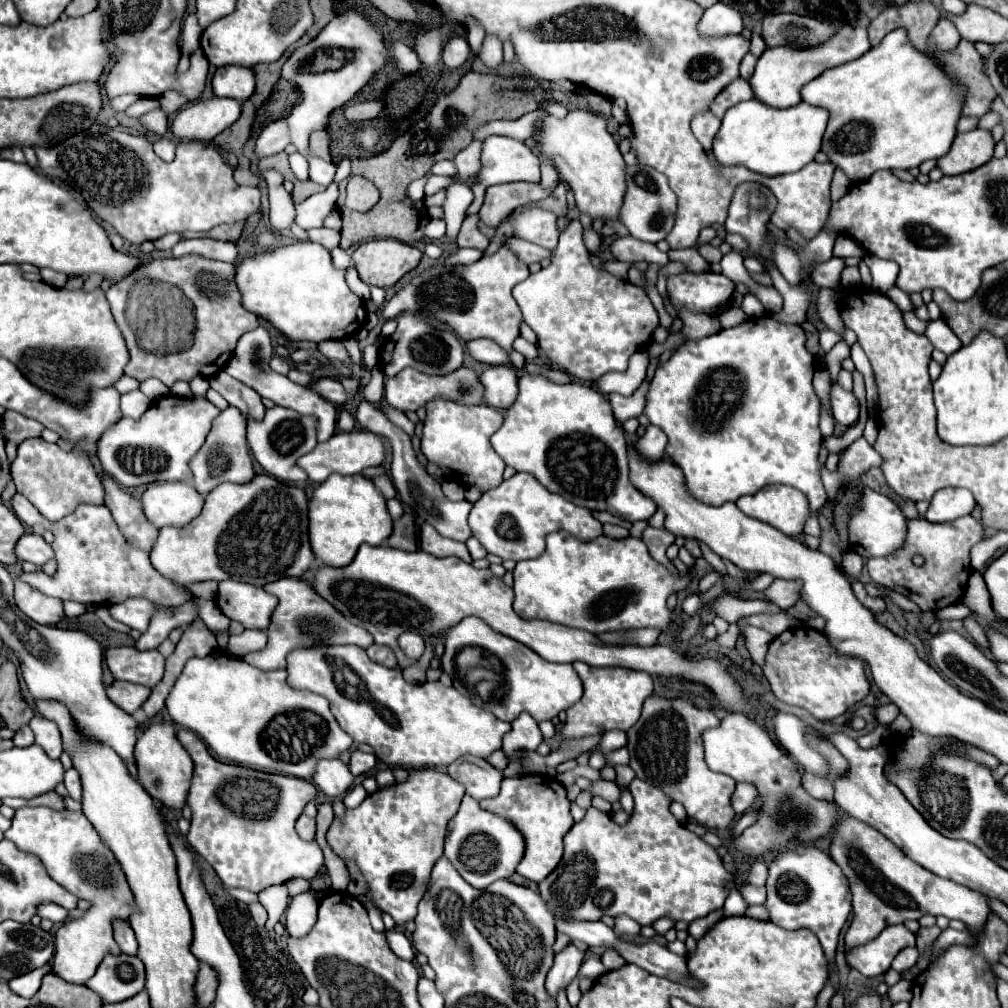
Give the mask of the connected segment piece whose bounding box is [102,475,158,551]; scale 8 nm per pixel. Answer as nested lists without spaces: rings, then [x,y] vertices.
[[[108,475],[102,477],[102,487],[104,487],[104,505],[108,505],[108,509],[112,511],[124,537],[128,537],[136,547],[150,551],[158,531],[144,519],[140,501],[122,491],[120,485],[112,481]]]

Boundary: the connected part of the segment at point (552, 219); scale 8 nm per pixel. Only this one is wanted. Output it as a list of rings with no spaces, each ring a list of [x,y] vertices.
[[[530,207],[522,213],[518,213],[512,219],[514,235],[520,239],[526,239],[530,243],[536,243],[544,249],[554,251],[558,245],[558,227],[556,227],[556,215],[544,209]]]

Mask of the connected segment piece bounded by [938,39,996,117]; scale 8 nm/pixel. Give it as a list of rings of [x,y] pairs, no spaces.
[[[960,41],[952,53],[938,53],[946,71],[954,77],[956,83],[966,87],[964,103],[962,103],[962,117],[982,117],[988,113],[990,101],[996,97],[992,85],[988,83],[982,57],[970,41]]]

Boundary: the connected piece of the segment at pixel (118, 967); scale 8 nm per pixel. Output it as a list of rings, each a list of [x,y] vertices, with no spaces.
[[[108,955],[86,981],[90,991],[100,995],[102,1003],[120,1003],[144,991],[144,965],[138,957],[130,955]]]

